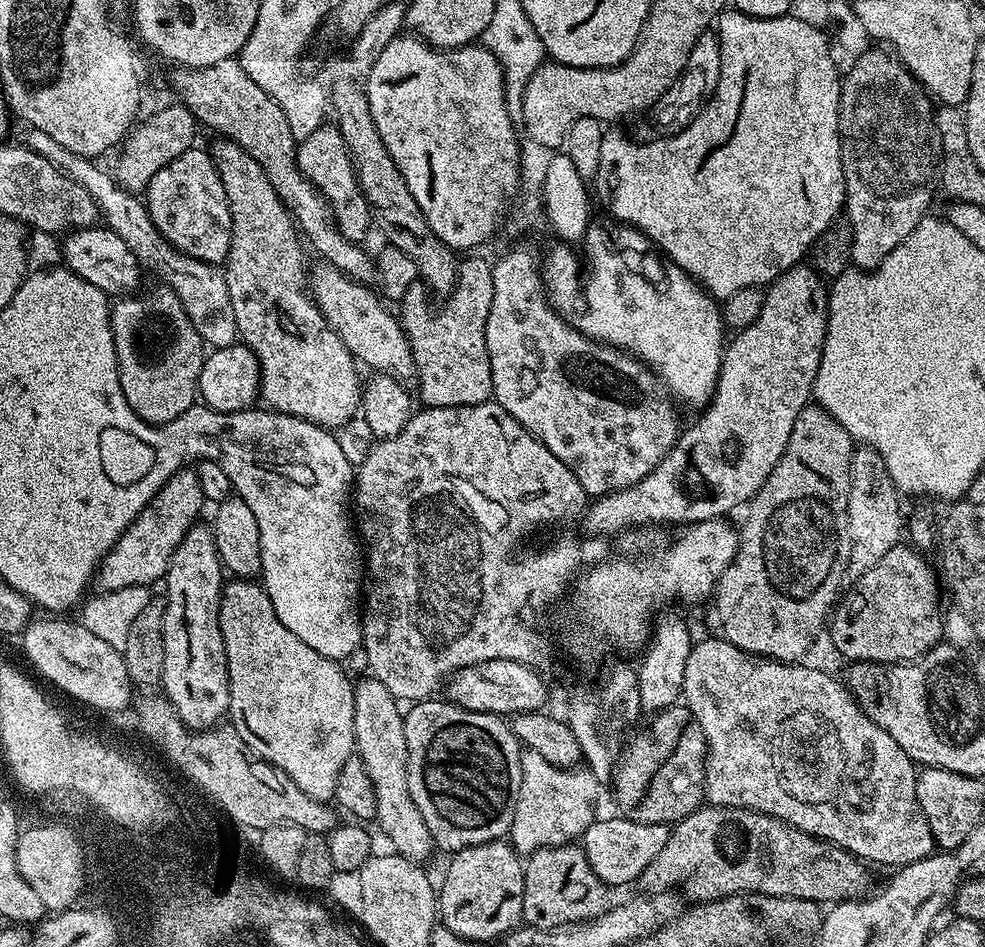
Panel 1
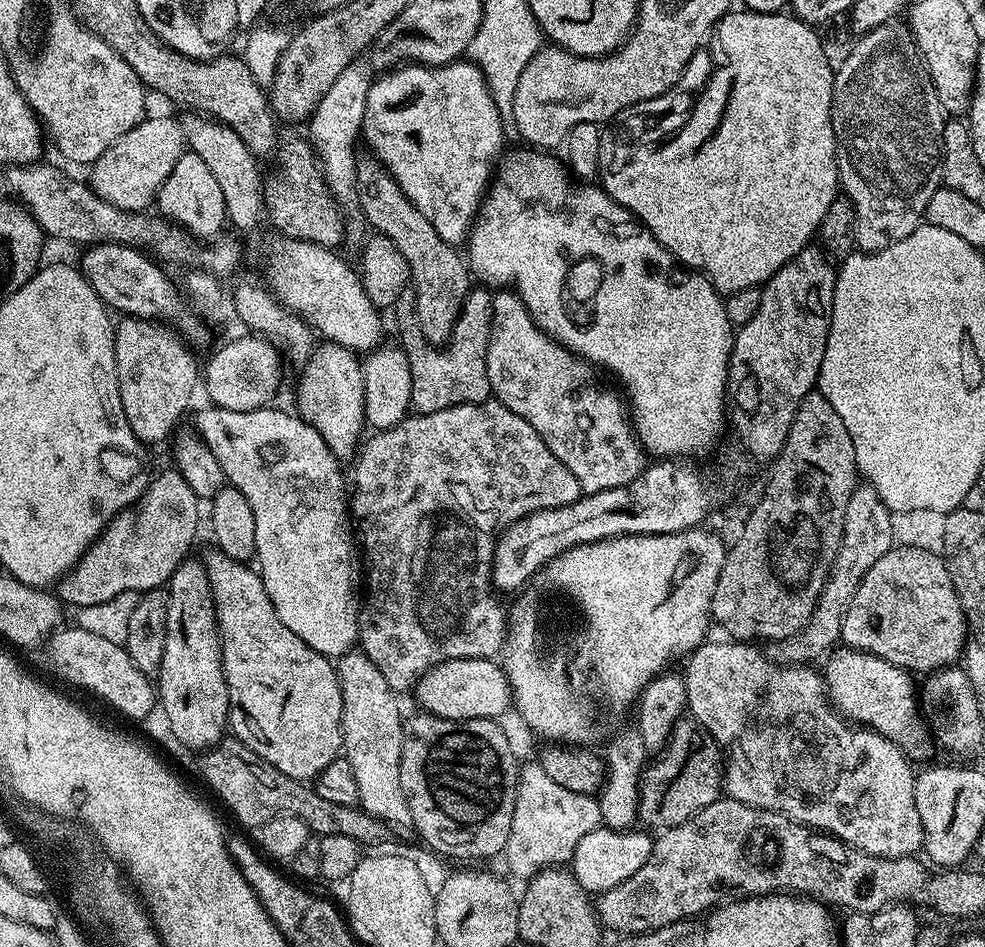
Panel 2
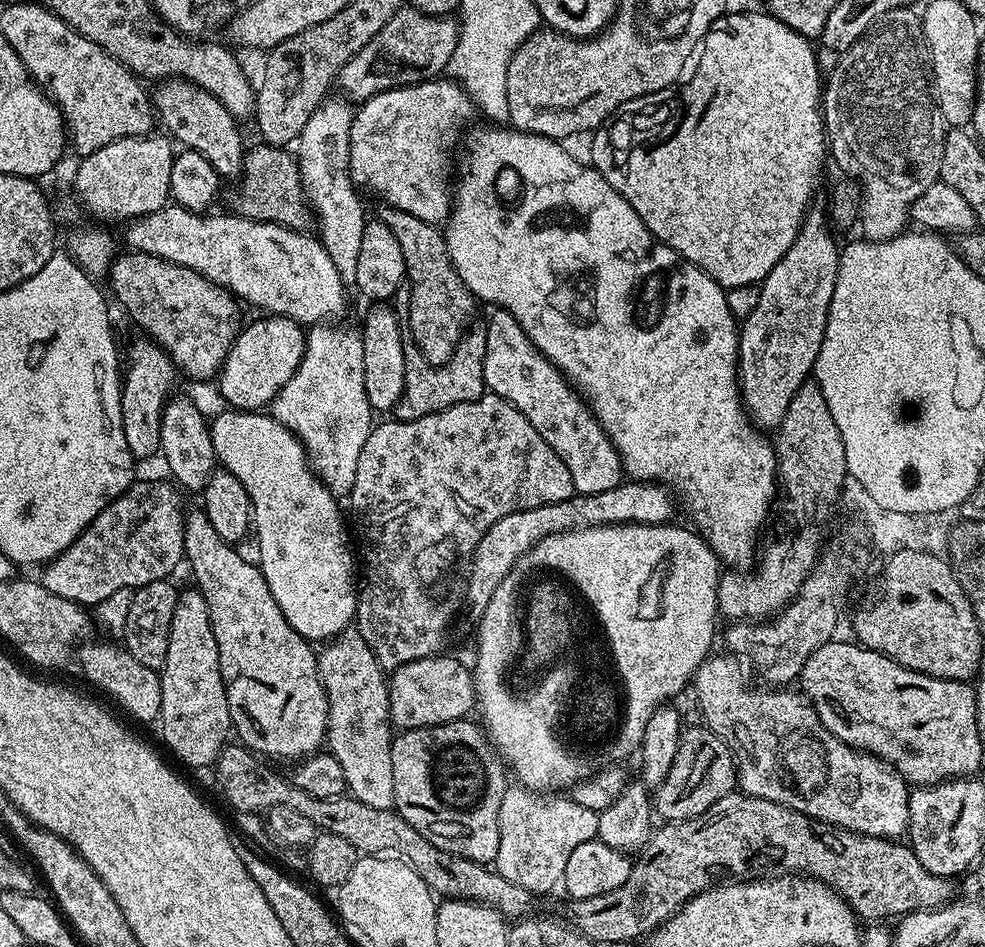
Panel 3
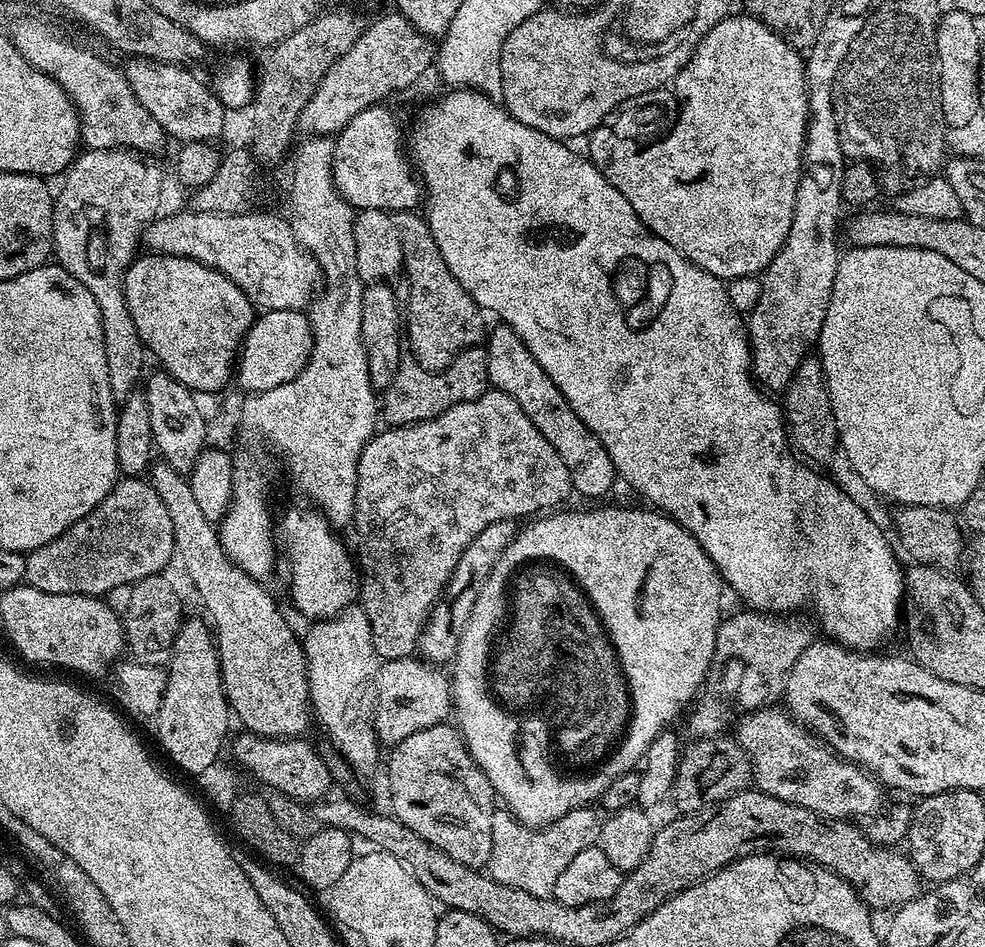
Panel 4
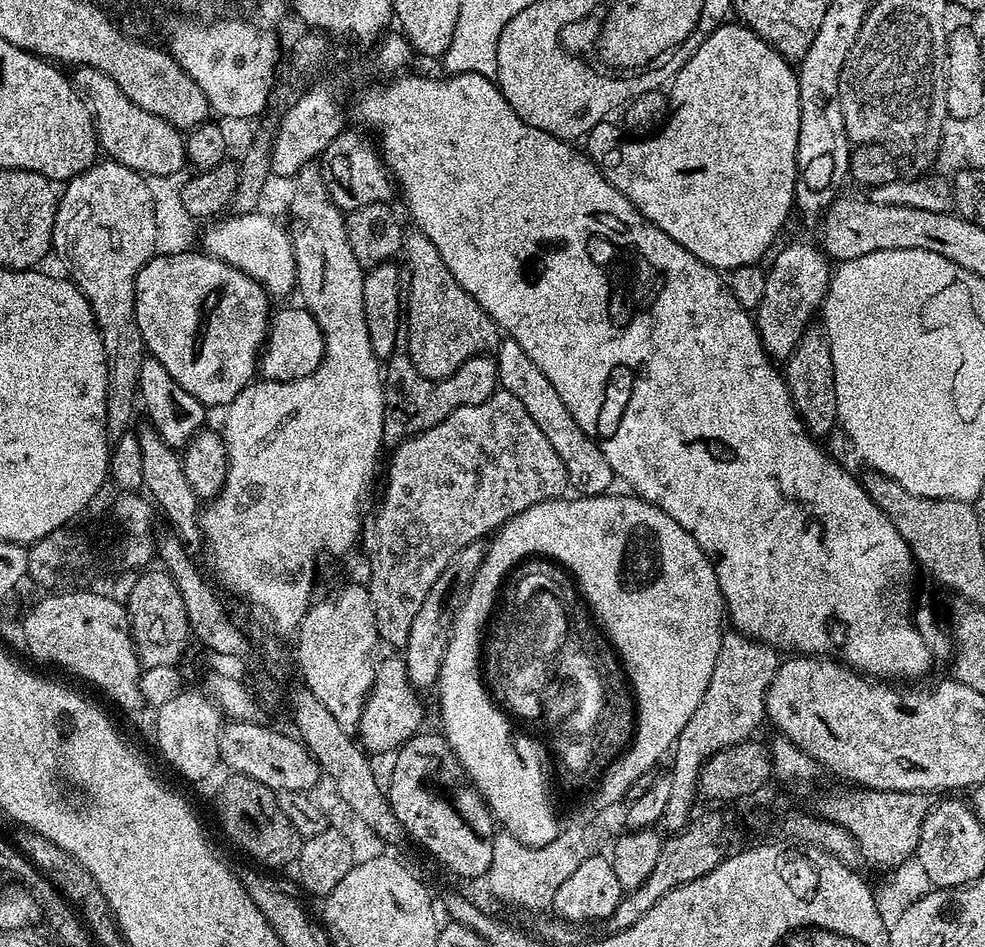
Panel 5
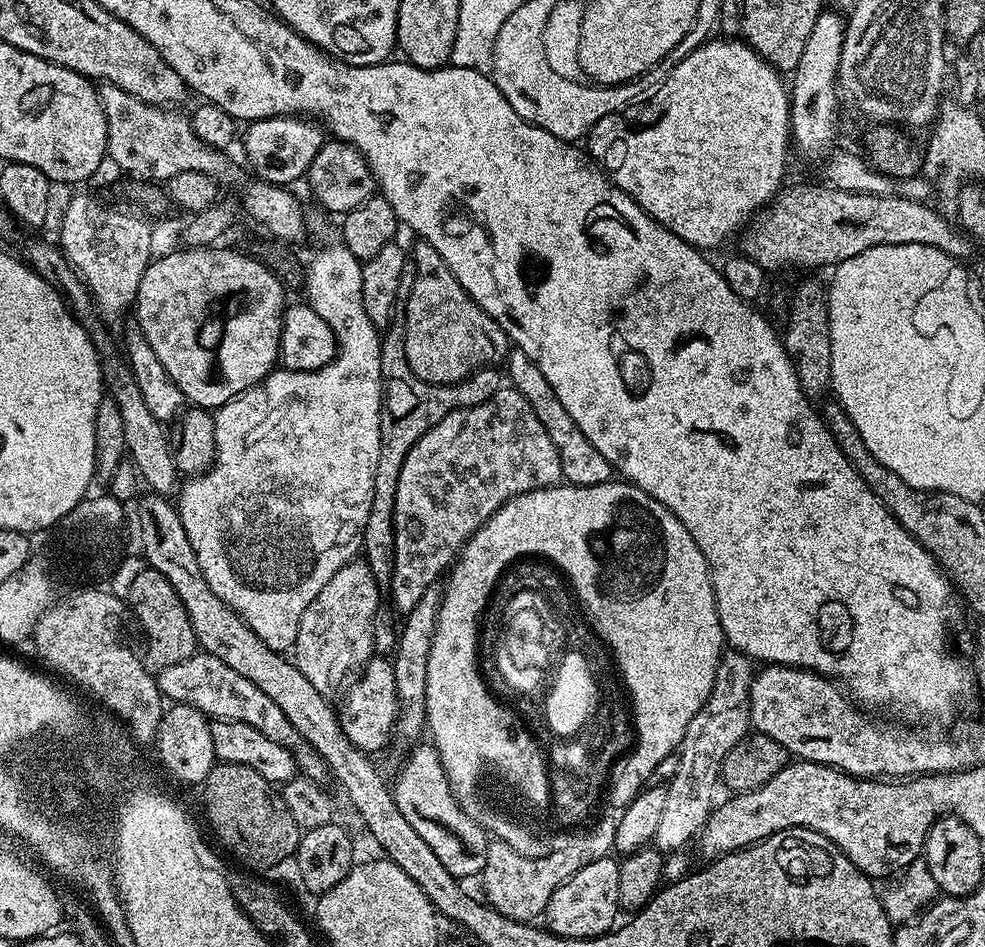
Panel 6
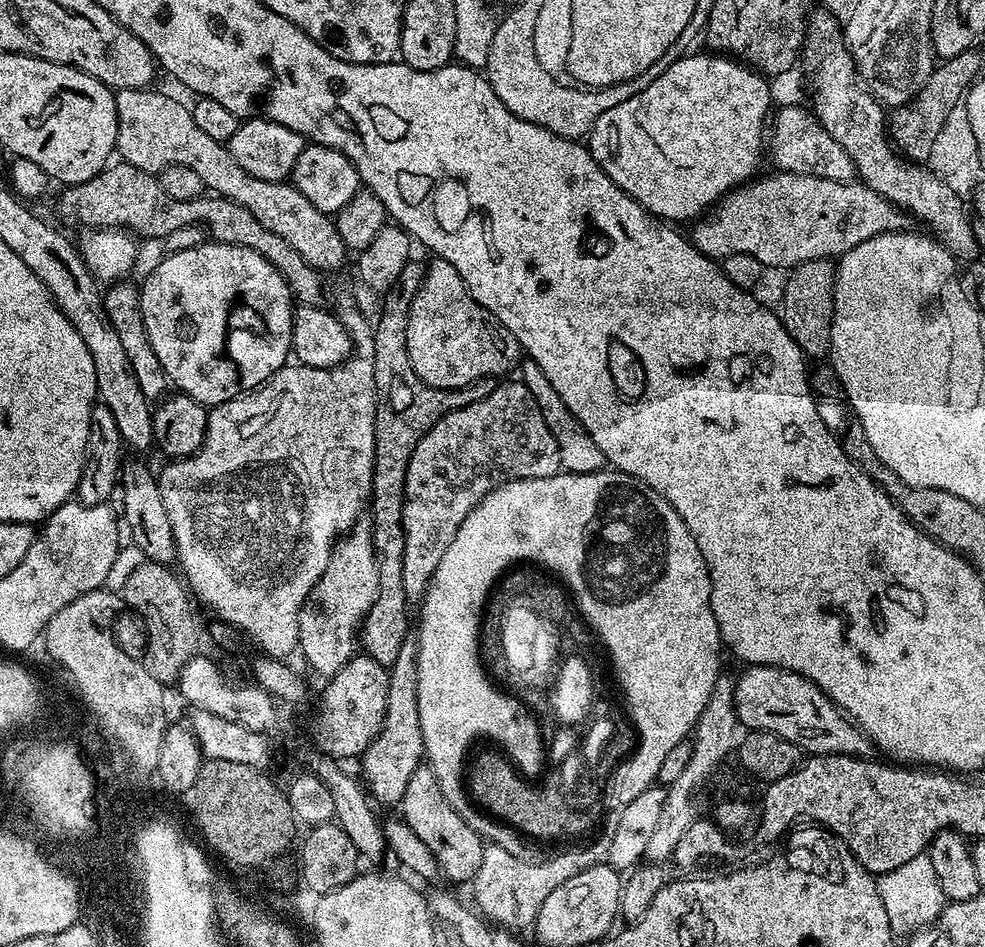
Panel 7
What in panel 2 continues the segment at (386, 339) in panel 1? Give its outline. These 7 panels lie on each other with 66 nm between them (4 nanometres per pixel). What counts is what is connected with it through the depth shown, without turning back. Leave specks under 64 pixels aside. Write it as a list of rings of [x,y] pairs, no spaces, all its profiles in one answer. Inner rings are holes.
[[[309,240],[279,241],[281,244],[269,254],[267,287],[273,296],[294,316],[301,316],[313,330],[313,333],[324,335],[325,341],[340,344],[357,354],[367,354],[381,343],[380,316],[381,309],[374,306],[360,280],[359,271],[352,268],[331,248],[323,248],[321,244],[312,244]]]

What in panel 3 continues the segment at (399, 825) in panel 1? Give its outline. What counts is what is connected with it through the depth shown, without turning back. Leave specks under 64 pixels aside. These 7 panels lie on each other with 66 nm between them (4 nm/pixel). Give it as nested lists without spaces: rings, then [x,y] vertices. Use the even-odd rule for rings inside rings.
[[[345,630],[319,649],[320,678],[328,695],[327,751],[342,766],[344,787],[358,802],[386,810],[394,805],[394,766],[390,762],[394,725],[388,709],[388,680],[370,646],[355,630]]]

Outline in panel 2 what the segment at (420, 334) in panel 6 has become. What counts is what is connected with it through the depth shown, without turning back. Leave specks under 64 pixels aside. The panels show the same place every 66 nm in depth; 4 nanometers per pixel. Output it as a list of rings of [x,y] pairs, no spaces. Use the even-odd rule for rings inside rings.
[[[371,154],[361,155],[356,161],[355,203],[365,221],[371,227],[373,224],[379,235],[390,238],[390,242],[394,242],[394,246],[398,246],[398,250],[402,250],[402,258],[406,258],[406,262],[410,266],[412,275],[410,287],[416,292],[416,317],[422,334],[431,344],[437,346],[447,344],[452,337],[456,319],[460,316],[460,311],[464,309],[464,300],[470,291],[470,283],[468,284],[470,269],[465,257],[461,253],[459,256],[456,253],[459,251],[453,245],[447,244],[438,234],[438,230],[434,230],[434,226],[430,222],[426,222],[426,214],[422,214],[422,210],[418,210],[418,206],[414,206],[410,202],[410,198],[406,198],[406,194],[402,194],[398,182],[386,171],[384,163]]]

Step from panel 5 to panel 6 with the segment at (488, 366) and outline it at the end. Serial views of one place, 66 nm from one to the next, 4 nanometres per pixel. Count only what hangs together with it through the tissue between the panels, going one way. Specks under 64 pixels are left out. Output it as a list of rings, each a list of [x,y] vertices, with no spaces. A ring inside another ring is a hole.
[[[396,322],[383,333],[380,342],[380,374],[384,381],[382,384],[382,407],[380,410],[380,449],[378,450],[378,474],[374,474],[374,502],[370,506],[370,518],[366,522],[364,531],[363,559],[368,569],[376,575],[377,581],[388,582],[392,579],[392,567],[394,566],[394,528],[392,526],[392,511],[394,510],[394,494],[398,490],[398,474],[402,470],[402,462],[406,462],[406,454],[410,454],[410,446],[426,434],[446,414],[450,414],[459,408],[469,408],[475,404],[486,402],[486,398],[494,398],[502,387],[502,376],[496,373],[495,367],[480,368],[473,372],[467,380],[461,380],[458,384],[431,384],[414,374],[410,370],[408,359],[404,353],[404,325]]]

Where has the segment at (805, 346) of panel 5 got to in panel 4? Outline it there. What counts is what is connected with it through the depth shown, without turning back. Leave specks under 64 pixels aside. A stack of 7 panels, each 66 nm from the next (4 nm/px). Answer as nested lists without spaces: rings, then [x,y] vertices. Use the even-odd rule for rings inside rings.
[[[819,355],[805,356],[798,370],[794,370],[794,378],[790,378],[788,387],[782,393],[782,411],[791,443],[801,453],[804,451],[803,455],[809,461],[820,460],[828,455],[831,457],[833,455],[831,452],[837,451],[836,419],[830,406],[830,390]]]

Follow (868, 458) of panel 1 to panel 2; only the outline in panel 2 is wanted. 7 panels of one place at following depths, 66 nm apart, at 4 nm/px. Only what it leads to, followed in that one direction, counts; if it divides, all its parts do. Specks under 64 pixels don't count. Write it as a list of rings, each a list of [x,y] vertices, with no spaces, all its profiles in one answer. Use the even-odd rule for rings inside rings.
[[[861,483],[852,491],[850,502],[846,502],[842,546],[838,550],[838,558],[834,562],[832,572],[828,575],[826,586],[818,598],[816,609],[812,611],[812,617],[803,630],[789,640],[777,640],[767,645],[766,652],[771,659],[785,666],[804,666],[812,662],[808,660],[814,659],[815,656],[823,657],[840,640],[842,618],[850,606],[850,598],[854,598],[862,578],[866,578],[866,570],[870,570],[870,566],[874,566],[874,562],[878,562],[882,554],[886,554],[894,547],[892,517],[893,513],[888,511],[882,498],[878,498],[871,484]]]

